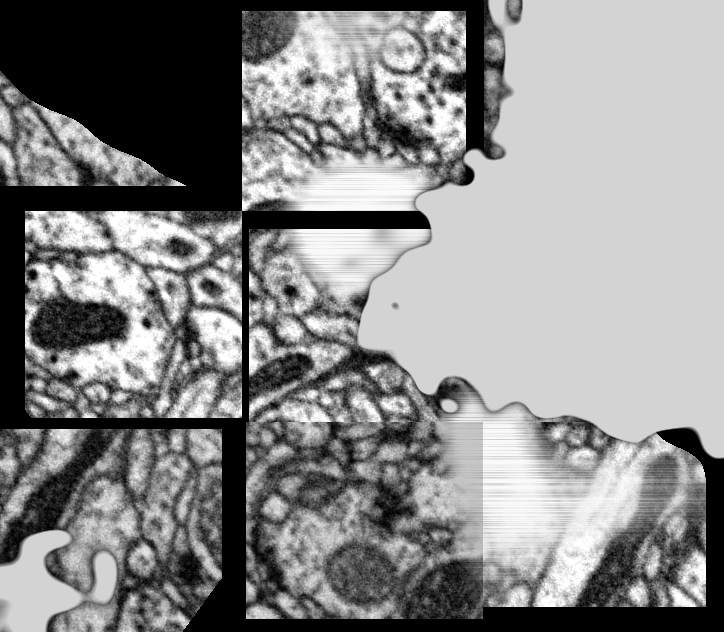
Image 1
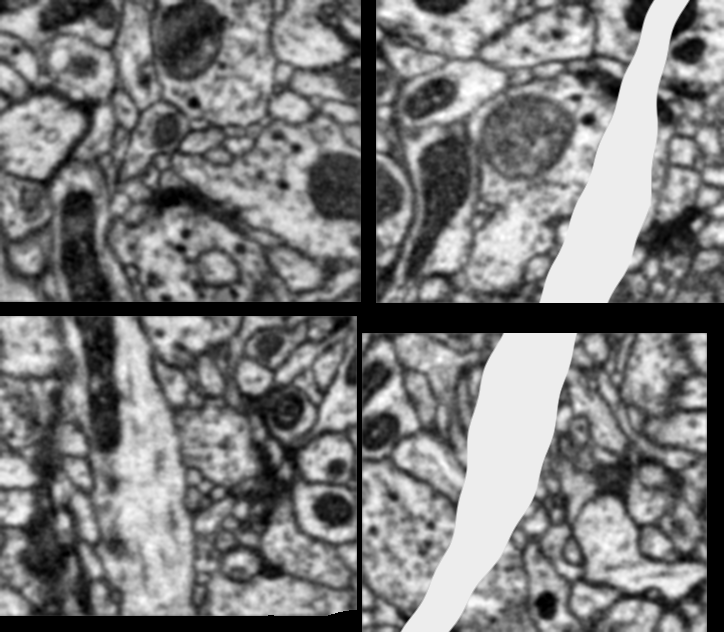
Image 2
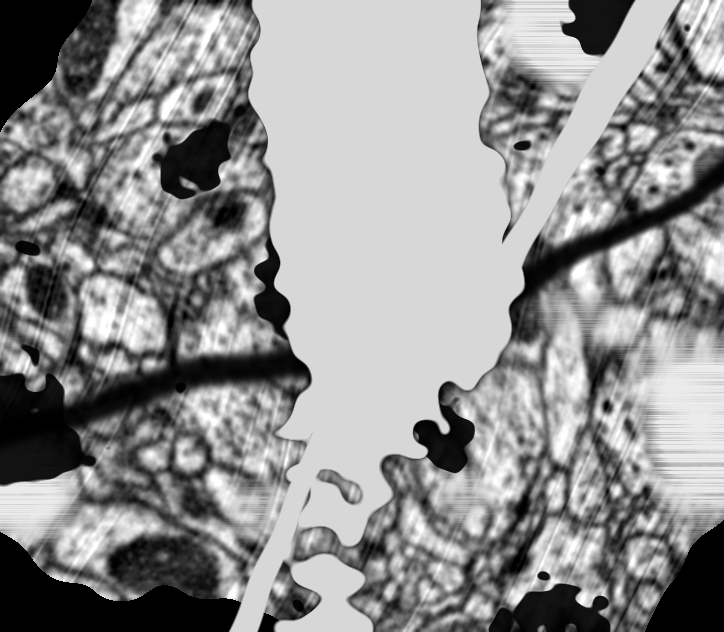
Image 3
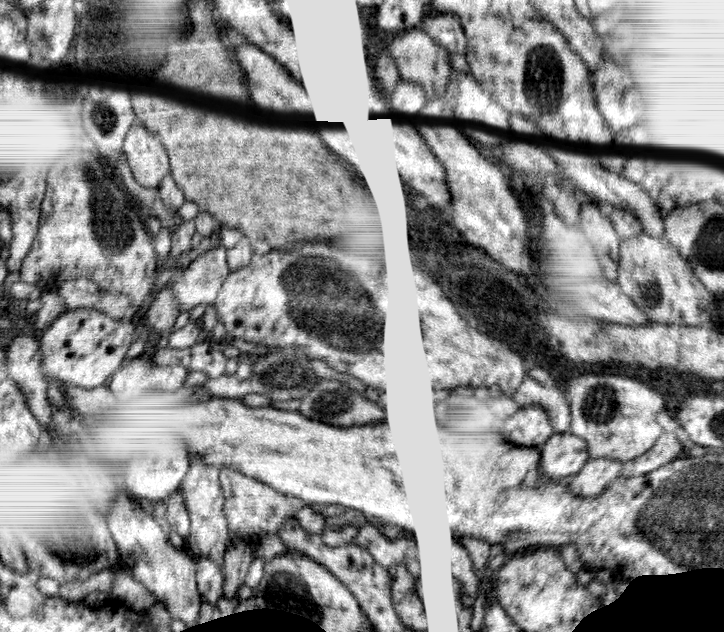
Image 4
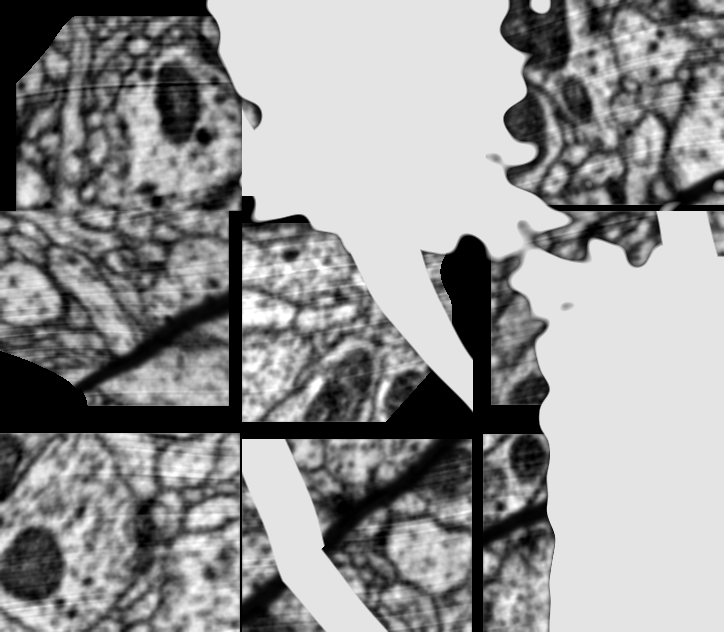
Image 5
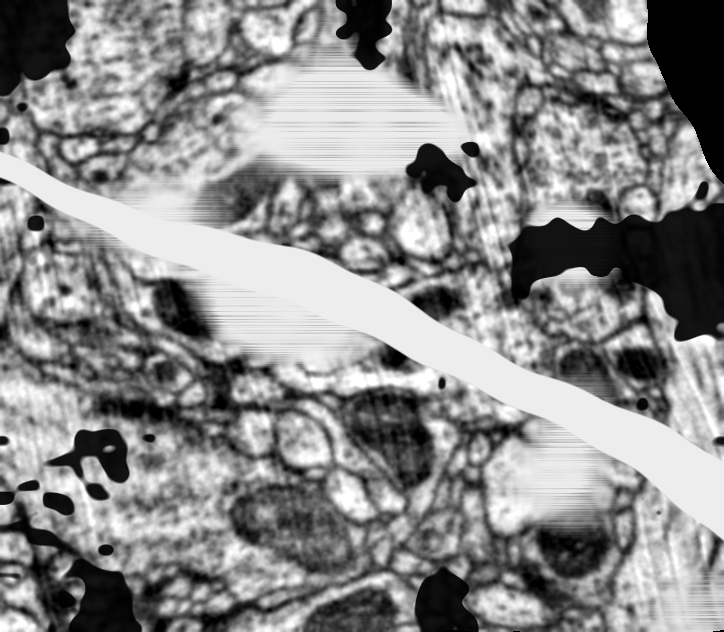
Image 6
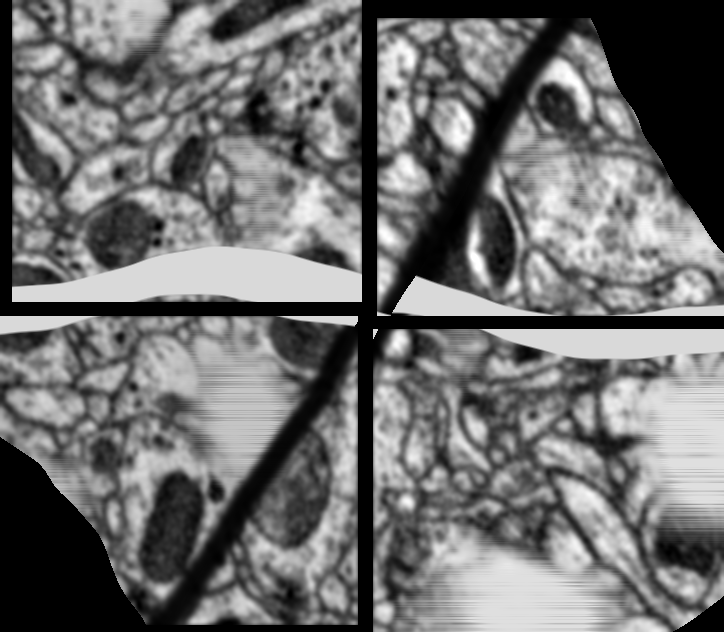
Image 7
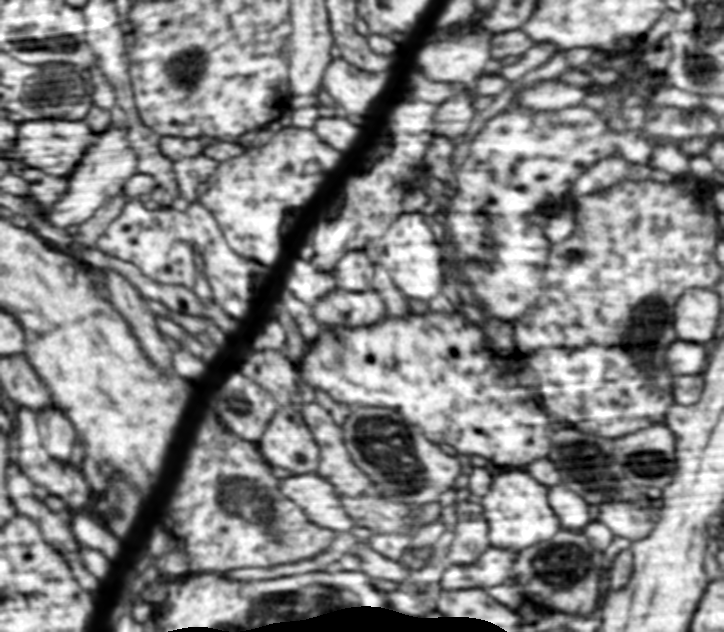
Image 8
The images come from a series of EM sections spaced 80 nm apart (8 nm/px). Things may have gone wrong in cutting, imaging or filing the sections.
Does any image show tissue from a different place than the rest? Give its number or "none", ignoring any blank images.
4

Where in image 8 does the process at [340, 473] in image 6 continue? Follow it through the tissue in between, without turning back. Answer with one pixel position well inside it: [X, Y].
[314, 491]

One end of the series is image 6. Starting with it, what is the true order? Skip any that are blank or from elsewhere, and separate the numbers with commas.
6, 8, 5, 3, 1, 2, 7

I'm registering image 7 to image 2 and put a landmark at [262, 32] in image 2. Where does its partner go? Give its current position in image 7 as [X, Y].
[145, 337]

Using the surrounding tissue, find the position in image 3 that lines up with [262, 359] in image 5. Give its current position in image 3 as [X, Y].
[184, 69]

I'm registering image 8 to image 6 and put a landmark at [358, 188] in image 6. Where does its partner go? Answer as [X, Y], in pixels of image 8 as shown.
[359, 207]

